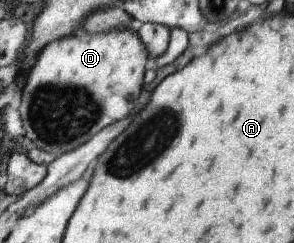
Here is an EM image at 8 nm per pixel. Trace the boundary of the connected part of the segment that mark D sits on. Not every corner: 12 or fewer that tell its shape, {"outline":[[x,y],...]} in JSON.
{"outline":[[135,30],[52,40],[18,106],[57,157],[130,115],[149,54]]}

